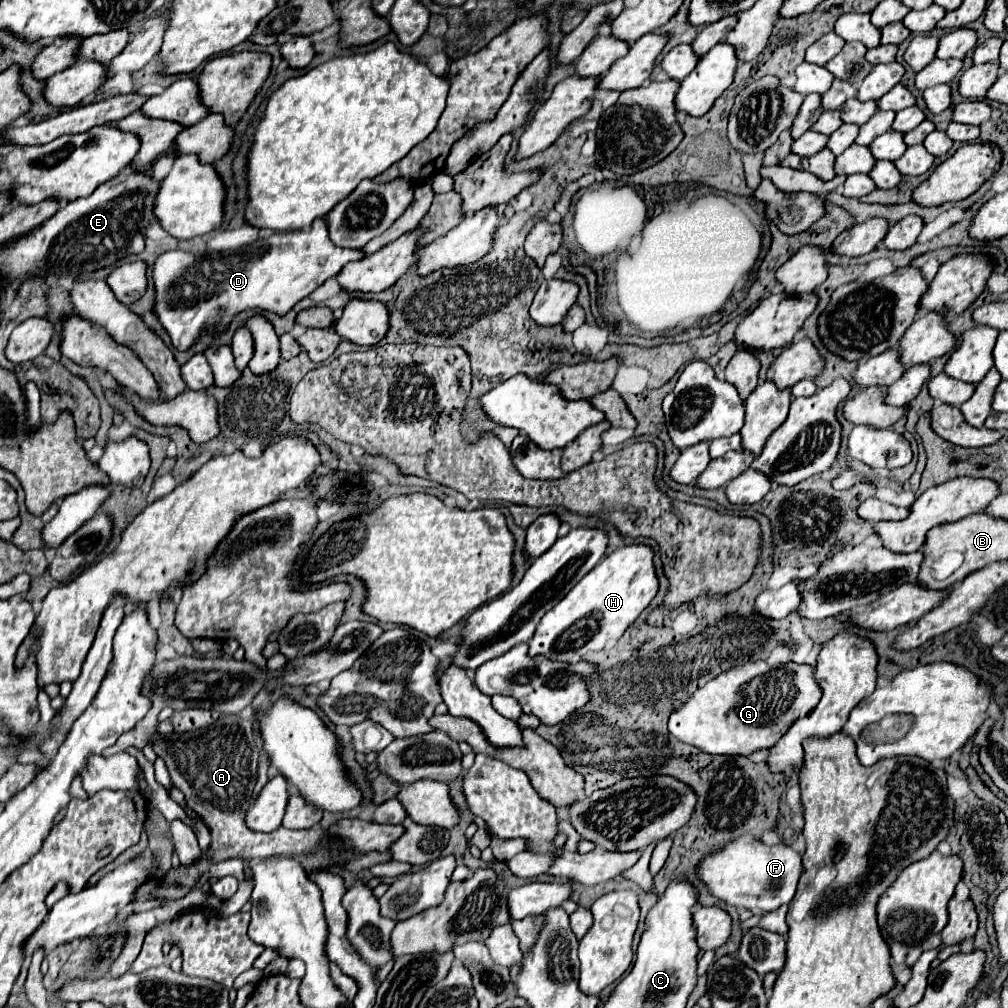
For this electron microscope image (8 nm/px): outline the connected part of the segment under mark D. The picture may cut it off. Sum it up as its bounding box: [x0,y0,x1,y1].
[154,215,362,351]

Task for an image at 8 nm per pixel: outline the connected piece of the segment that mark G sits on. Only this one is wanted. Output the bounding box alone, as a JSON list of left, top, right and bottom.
[668,661,822,755]

